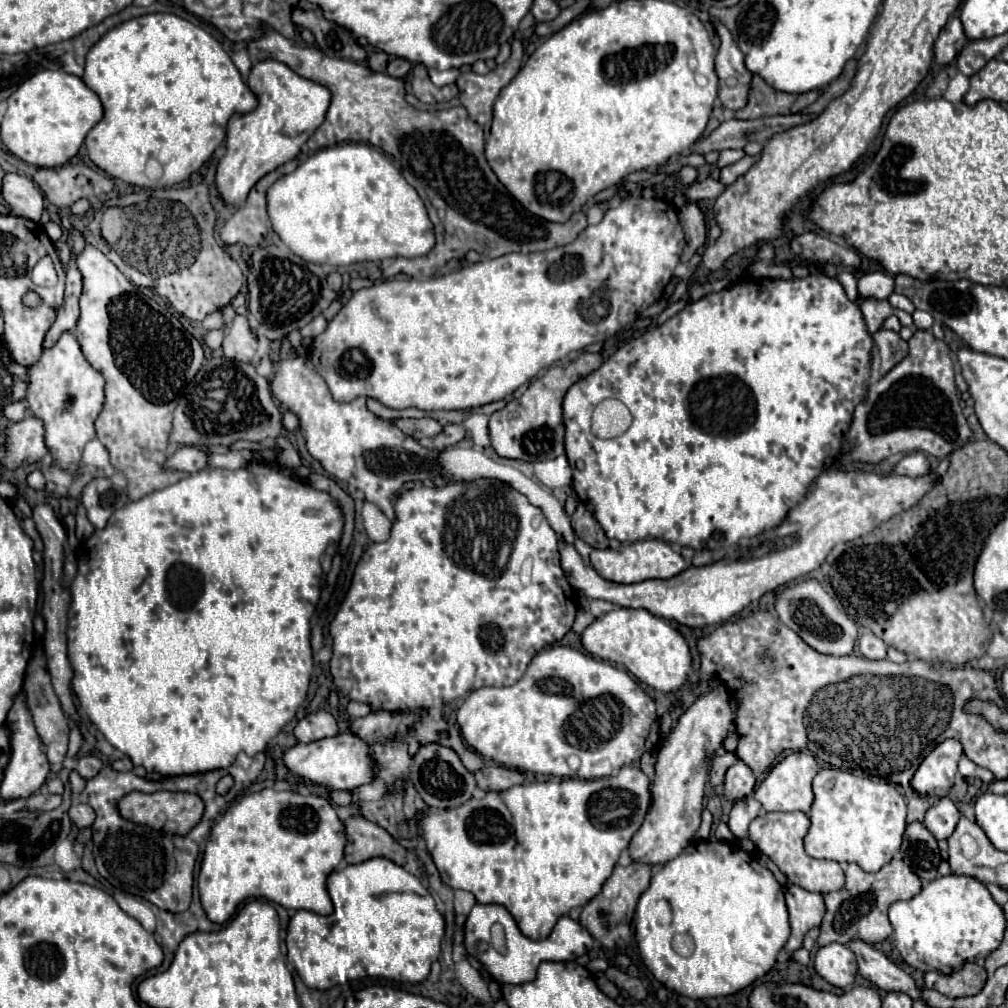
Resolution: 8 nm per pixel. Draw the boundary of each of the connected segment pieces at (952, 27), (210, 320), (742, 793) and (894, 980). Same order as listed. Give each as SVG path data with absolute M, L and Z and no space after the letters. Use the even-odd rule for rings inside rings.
M951 17L935 41L935 61L939 65L949 65L957 53L963 49L967 37L959 17Z
M215 311L215 313L209 313L203 321L201 321L203 329L205 331L213 331L213 329L227 329L227 323L223 321L223 313L221 311Z
M737 759L735 765L731 765L725 773L725 789L723 789L723 795L729 799L729 801L739 801L743 797L747 797L749 793L753 793L753 787L755 787L755 777L753 777L753 771L743 765L743 761Z
M851 941L849 949L855 951L859 963L859 975L883 991L901 991L913 1001L923 1001L921 989L915 985L913 977L907 975L899 965L889 961L881 951L865 941Z

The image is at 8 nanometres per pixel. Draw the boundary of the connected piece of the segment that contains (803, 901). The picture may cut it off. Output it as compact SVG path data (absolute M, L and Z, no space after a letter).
M787 885L785 891L793 897L793 903L787 903L789 919L791 919L791 937L785 945L785 951L791 957L793 951L801 949L805 933L817 927L819 921L823 919L823 897L799 885Z

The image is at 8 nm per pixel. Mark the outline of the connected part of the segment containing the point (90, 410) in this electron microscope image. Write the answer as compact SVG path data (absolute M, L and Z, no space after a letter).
M73 333L61 335L61 339L51 347L45 349L41 359L29 367L27 375L27 409L43 421L45 427L45 445L53 457L53 467L59 467L65 473L75 473L73 467L81 465L81 455L85 445L95 439L95 419L103 409L103 375L95 371L81 353L79 343L75 341Z

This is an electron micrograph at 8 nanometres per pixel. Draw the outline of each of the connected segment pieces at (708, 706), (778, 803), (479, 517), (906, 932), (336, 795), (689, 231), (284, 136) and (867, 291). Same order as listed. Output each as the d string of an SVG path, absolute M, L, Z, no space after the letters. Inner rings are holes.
M723 685L711 689L681 715L657 755L655 779L651 785L653 805L641 829L629 843L629 853L635 863L645 863L651 867L667 863L695 839L701 823L707 761L731 731L735 731L735 703Z
M789 753L777 765L771 767L767 777L755 787L755 799L763 805L765 811L803 811L809 813L813 803L811 781L817 775L819 767L811 753Z
M479 479L475 483L451 483L445 485L443 489L435 491L431 487L419 487L407 491L403 497L395 501L395 511L397 519L391 529L391 537L383 543L373 543L369 549L363 553L355 573L351 587L347 591L345 601L341 603L335 619L331 621L329 633L333 637L333 657L331 657L331 677L335 689L347 697L349 701L359 701L365 705L371 705L373 709L385 709L385 711L401 711L401 709L429 709L429 707L441 707L457 697L469 695L473 689L485 687L485 685L495 685L495 687L509 687L515 685L529 661L533 659L535 653L539 653L543 647L553 645L561 641L569 631L575 621L577 613L577 597L575 591L571 589L561 563L559 563L559 541L557 533L549 527L545 515L541 509L533 507L527 497L511 489L507 483L497 481L497 479ZM509 541L511 543L511 555L507 563L499 563L497 555L501 549L501 543Z
M947 875L927 883L919 895L909 901L897 901L889 907L895 947L903 961L921 971L949 975L967 961L987 957L1001 945L1007 919L993 901L987 887L975 877Z
M331 789L329 799L331 799L331 803L333 803L333 805L347 807L347 805L351 803L351 793L349 793L349 791L337 791L337 789Z
M683 205L679 209L679 221L685 229L685 241L687 241L687 249L685 249L685 261L691 259L691 255L695 255L695 251L699 247L705 245L707 241L707 227L705 227L705 219L703 213L697 205Z
M261 61L251 69L247 85L257 97L257 107L247 115L233 115L227 123L225 155L217 163L215 187L229 207L241 207L249 189L279 165L295 159L303 143L323 123L331 93L327 87L299 77L293 69L279 61Z
M875 271L875 273L867 273L859 279L859 297L857 301L861 303L863 299L867 297L877 297L877 299L889 299L889 295L893 293L893 277L887 275L887 273L881 273L881 271Z

